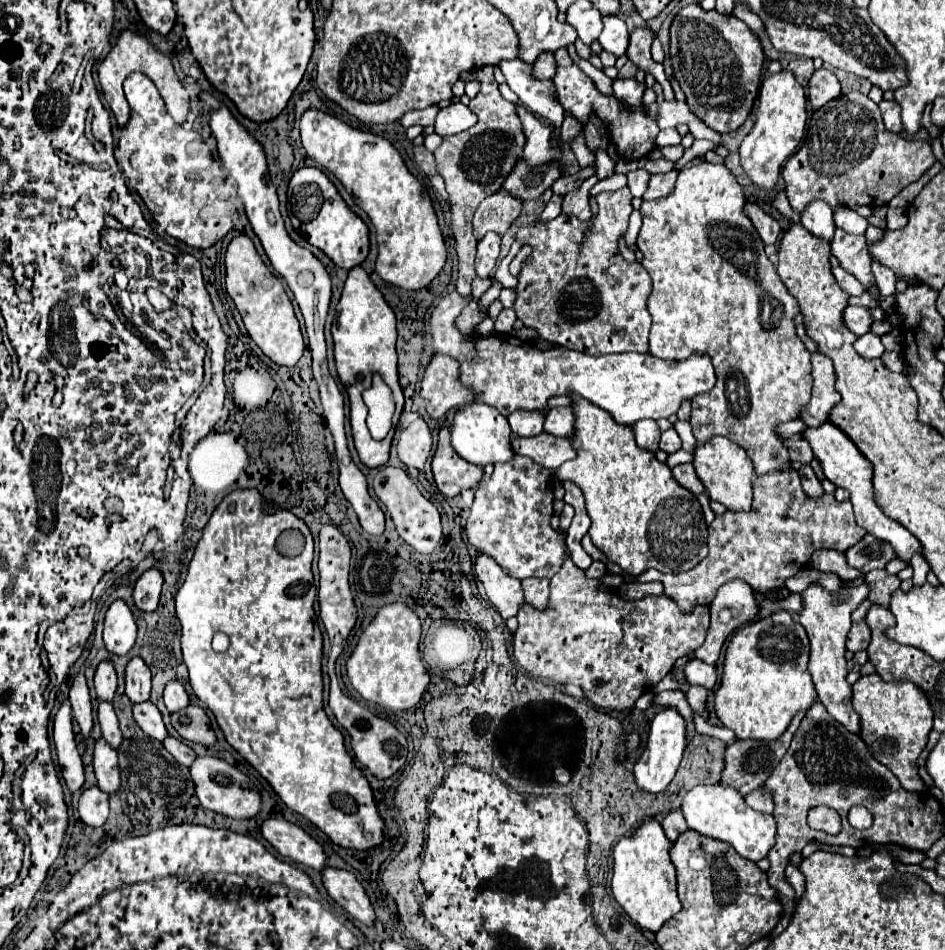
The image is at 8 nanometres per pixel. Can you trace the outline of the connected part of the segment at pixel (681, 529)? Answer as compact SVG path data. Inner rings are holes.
M572 397L574 413L576 413L576 431L572 437L572 445L576 449L576 459L566 461L553 472L558 481L574 481L586 501L586 513L592 521L588 535L592 543L620 569L630 575L642 575L648 569L656 569L662 573L682 573L694 569L706 555L706 521L702 515L702 507L698 499L678 485L670 467L666 463L656 461L656 457L644 449L640 449L634 441L634 433L628 425L620 425L608 417L600 407L582 401L582 397Z

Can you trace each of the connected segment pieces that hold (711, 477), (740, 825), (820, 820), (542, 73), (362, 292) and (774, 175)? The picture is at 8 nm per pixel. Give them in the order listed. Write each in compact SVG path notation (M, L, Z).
M712 437L706 443L698 443L694 449L694 461L692 461L696 475L704 483L708 495L712 501L722 503L730 511L750 509L752 505L752 477L754 477L754 465L750 457L744 453L744 449L726 437Z
M696 785L690 789L682 801L682 813L686 817L686 823L690 829L712 837L720 839L736 849L738 855L750 861L760 861L768 855L768 851L774 847L774 837L776 837L776 821L768 813L760 813L752 807L746 805L744 797L728 787L728 785Z
M816 807L808 813L808 825L812 829L824 831L830 835L836 835L841 830L841 817L830 807Z
M542 53L538 57L538 61L532 65L534 75L538 75L538 79L552 79L556 75L556 61L552 53Z
M354 267L348 273L342 299L336 307L336 319L332 323L332 337L334 337L334 359L338 377L342 385L348 391L350 399L350 425L352 425L352 437L358 451L360 461L376 469L388 461L392 433L384 441L374 441L368 427L366 427L366 405L362 403L362 391L370 387L372 373L380 373L384 383L392 389L398 413L404 407L404 393L398 383L398 369L396 369L396 317L390 305L384 301L382 293L376 289L376 285L370 281L368 273L362 267Z
M782 69L780 73L766 75L760 87L756 121L752 131L740 145L740 163L754 185L772 193L778 189L778 177L784 161L796 151L806 131L806 95L794 73Z

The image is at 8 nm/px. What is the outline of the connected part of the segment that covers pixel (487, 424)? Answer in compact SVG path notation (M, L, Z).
M472 403L472 405L458 409L454 415L454 423L452 423L450 431L452 431L454 451L462 459L466 459L468 463L484 467L486 463L510 461L514 457L514 451L510 447L512 431L510 431L508 419L504 415L500 415L500 411L496 411L494 407L490 407L486 403Z

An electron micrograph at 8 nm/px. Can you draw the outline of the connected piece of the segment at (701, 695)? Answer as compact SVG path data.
M690 687L686 691L686 699L690 703L690 707L696 711L696 713L702 713L704 707L706 707L706 697L708 697L708 691L706 689L700 689L700 687Z

